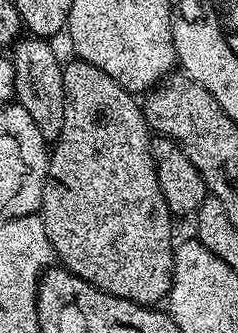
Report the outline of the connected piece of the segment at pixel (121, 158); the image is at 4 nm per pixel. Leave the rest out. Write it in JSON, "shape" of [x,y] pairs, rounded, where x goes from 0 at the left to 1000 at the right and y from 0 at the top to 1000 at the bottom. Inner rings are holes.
{"shape":[[[298,177],[265,195],[265,366],[248,414],[223,426],[197,477],[197,535],[181,565],[181,610],[172,649],[189,706],[206,706],[214,745],[256,787],[261,805],[286,808],[307,826],[357,838],[391,862],[441,874],[458,886],[492,886],[508,898],[542,898],[580,916],[664,919],[718,874],[718,802],[727,793],[727,721],[718,724],[718,664],[727,646],[693,610],[693,586],[676,586],[676,550],[660,550],[651,480],[634,462],[634,417],[643,399],[601,342],[588,306],[492,237],[441,225],[424,201],[391,201],[391,189]]]}

